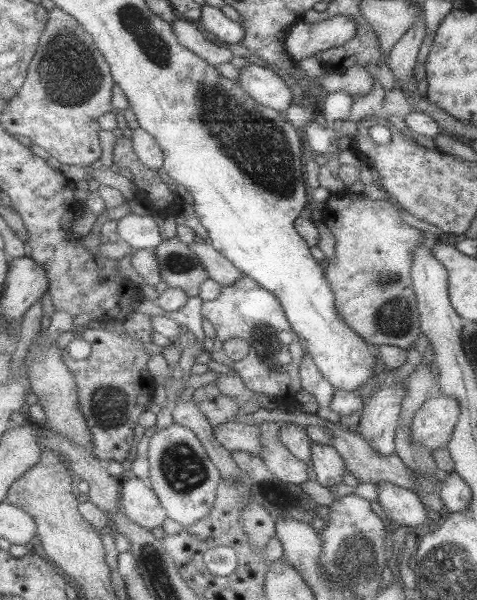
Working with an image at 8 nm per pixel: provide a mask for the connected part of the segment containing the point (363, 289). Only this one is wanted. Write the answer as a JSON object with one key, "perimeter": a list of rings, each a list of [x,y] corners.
{"perimeter":[[[338,186],[321,209],[321,220],[335,238],[335,253],[324,259],[323,272],[334,295],[334,309],[338,317],[348,325],[348,329],[354,331],[368,345],[389,345],[410,350],[421,333],[410,271],[414,251],[423,242],[423,233],[404,223],[400,213],[400,209],[391,199],[371,200],[361,194],[351,194]]]}

